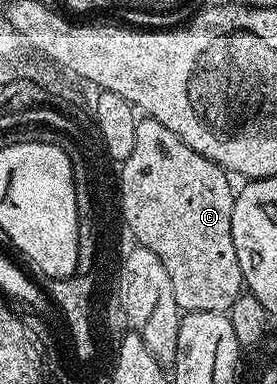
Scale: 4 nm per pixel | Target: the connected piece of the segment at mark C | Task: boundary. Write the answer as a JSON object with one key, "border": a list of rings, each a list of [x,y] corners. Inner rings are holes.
{"border":[[[143,116],[136,121],[135,127],[137,128],[137,137],[133,143],[133,152],[129,152],[129,156],[118,167],[119,205],[126,213],[127,219],[133,218],[133,216],[141,218],[139,214],[145,212],[145,210],[139,208],[139,206],[149,206],[149,208],[153,206],[153,255],[161,260],[161,264],[165,266],[165,270],[169,274],[170,283],[173,284],[173,295],[176,296],[176,303],[180,311],[227,314],[231,305],[239,299],[239,295],[244,293],[245,290],[241,264],[237,264],[237,248],[233,248],[233,204],[235,203],[236,191],[231,190],[230,180],[232,181],[232,179],[229,177],[228,171],[224,170],[222,166],[210,162],[208,158],[201,156],[193,148],[189,148],[189,144],[185,144],[177,135],[169,132],[169,128],[165,128],[165,124]]]}

